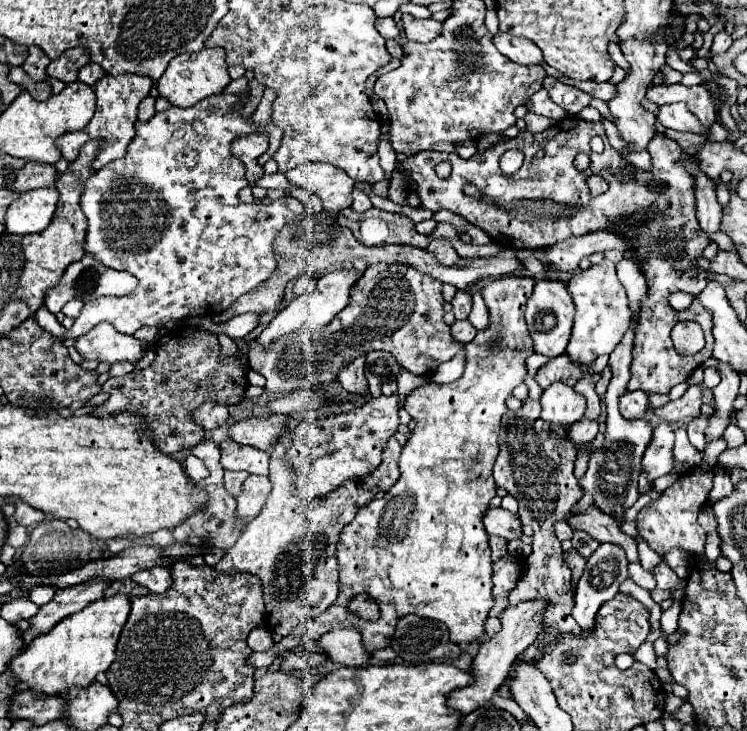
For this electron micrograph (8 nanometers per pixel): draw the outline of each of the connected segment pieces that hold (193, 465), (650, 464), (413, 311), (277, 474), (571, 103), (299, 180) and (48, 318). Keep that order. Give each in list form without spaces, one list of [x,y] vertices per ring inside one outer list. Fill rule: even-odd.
[[[193,454],[185,460],[185,470],[187,470],[187,474],[189,474],[195,482],[199,482],[199,480],[203,480],[203,478],[209,476],[209,470],[205,468],[205,464],[203,464],[199,458],[195,458]]]
[[[657,422],[653,428],[651,442],[643,454],[643,470],[649,482],[673,470],[673,430],[669,422]]]
[[[405,264],[367,266],[365,274],[351,288],[351,300],[337,314],[337,320],[319,332],[305,334],[305,338],[301,338],[301,332],[281,336],[273,348],[257,348],[257,338],[251,338],[247,344],[249,366],[265,376],[265,390],[273,394],[329,384],[337,378],[337,368],[341,368],[341,364],[349,364],[349,360],[373,350],[391,352],[405,370],[427,376],[463,350],[463,344],[451,338],[449,326],[443,322],[445,300],[441,296],[441,286],[439,280],[423,276]]]
[[[283,436],[277,442],[273,454],[271,454],[271,468],[269,468],[267,476],[269,476],[273,488],[271,488],[271,492],[267,496],[267,502],[265,502],[261,514],[243,530],[243,534],[239,536],[235,546],[225,550],[225,556],[213,566],[213,570],[221,572],[221,574],[247,572],[247,574],[253,574],[253,576],[257,576],[261,580],[263,596],[265,596],[265,624],[267,624],[269,630],[273,630],[275,634],[281,634],[281,636],[291,634],[293,628],[299,622],[307,622],[309,618],[319,616],[321,612],[325,612],[329,608],[329,604],[333,604],[337,600],[337,592],[339,592],[337,590],[337,578],[339,576],[337,576],[335,548],[337,548],[339,534],[355,518],[355,514],[357,514],[357,510],[361,506],[371,502],[379,490],[389,490],[397,482],[397,478],[399,478],[397,462],[399,462],[399,454],[401,454],[401,444],[393,436],[389,440],[387,448],[383,450],[381,466],[375,468],[369,476],[349,480],[341,488],[333,490],[329,496],[319,500],[317,504],[307,504],[305,500],[297,498],[295,492],[293,492],[293,472],[283,462],[287,444],[289,444],[289,436]]]
[[[547,76],[543,80],[543,86],[545,90],[549,92],[549,96],[569,114],[569,116],[577,116],[589,102],[591,102],[591,96],[587,92],[581,92],[579,88],[575,86],[567,86],[563,82],[559,82],[557,78],[551,78]]]
[[[311,162],[289,170],[285,176],[299,188],[315,192],[329,214],[337,214],[339,210],[349,208],[353,202],[351,192],[355,182],[333,164]]]
[[[41,306],[41,308],[35,312],[35,320],[37,320],[37,324],[39,324],[43,330],[47,330],[47,332],[53,334],[53,336],[61,336],[61,334],[65,332],[65,328],[57,322],[57,318],[55,318],[45,306]]]

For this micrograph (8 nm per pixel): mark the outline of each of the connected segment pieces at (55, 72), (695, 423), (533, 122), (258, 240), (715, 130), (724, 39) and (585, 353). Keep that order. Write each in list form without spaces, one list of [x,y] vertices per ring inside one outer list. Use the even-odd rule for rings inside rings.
[[[69,48],[65,50],[57,60],[53,60],[47,68],[47,74],[51,78],[57,78],[65,84],[75,82],[79,70],[89,64],[89,50],[87,48]]]
[[[693,418],[687,426],[687,434],[689,434],[689,442],[703,452],[703,448],[707,446],[707,440],[705,440],[705,428],[707,428],[707,418]]]
[[[531,112],[525,116],[525,122],[527,122],[527,130],[529,130],[531,134],[543,132],[543,130],[547,130],[547,128],[553,124],[553,120],[549,120],[549,118],[545,118],[545,116],[531,114]]]
[[[223,92],[205,98],[191,108],[171,106],[165,112],[155,112],[155,116],[147,122],[137,120],[137,136],[129,144],[127,154],[105,164],[83,182],[79,204],[87,216],[85,252],[107,268],[133,274],[139,284],[129,296],[101,296],[85,304],[75,328],[67,330],[63,338],[79,338],[103,320],[111,322],[121,334],[135,334],[143,326],[163,328],[169,320],[215,316],[275,272],[277,262],[273,254],[273,240],[287,222],[295,220],[303,212],[303,204],[291,196],[273,200],[271,204],[245,204],[239,200],[239,190],[247,186],[245,166],[231,154],[229,144],[249,132],[261,130],[269,134],[269,148],[258,158],[258,164],[264,165],[277,152],[283,136],[281,128],[273,122],[253,124],[251,116],[243,116],[241,108],[237,108],[241,100],[243,94]]]
[[[716,121],[713,125],[710,126],[710,133],[708,140],[714,142],[726,142],[727,136],[729,135],[729,130],[726,129],[720,121]]]
[[[721,30],[715,38],[713,38],[713,46],[711,46],[711,52],[713,54],[721,54],[721,52],[725,52],[725,50],[729,50],[729,46],[731,46],[731,36],[725,32],[725,30]]]
[[[603,260],[603,264],[599,266],[591,266],[573,274],[567,282],[567,290],[575,304],[575,322],[565,354],[575,364],[589,366],[597,356],[609,356],[613,352],[613,348],[621,342],[621,336],[629,330],[629,320],[633,320],[633,312],[629,312],[625,290],[615,276],[615,264],[611,260]]]

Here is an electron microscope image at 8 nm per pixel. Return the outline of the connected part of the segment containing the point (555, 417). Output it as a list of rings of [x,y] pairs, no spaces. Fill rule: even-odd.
[[[563,382],[551,384],[541,394],[541,406],[541,418],[561,426],[571,426],[585,414],[585,398]]]

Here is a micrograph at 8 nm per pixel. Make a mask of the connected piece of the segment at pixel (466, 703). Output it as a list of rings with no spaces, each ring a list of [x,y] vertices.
[[[537,598],[537,600],[527,600],[521,602],[517,606],[507,606],[501,614],[501,632],[497,632],[497,636],[493,638],[485,638],[481,642],[479,654],[473,660],[473,684],[467,688],[459,688],[449,696],[449,706],[453,710],[459,710],[461,714],[469,714],[481,706],[485,706],[491,696],[495,694],[495,690],[505,682],[505,678],[509,676],[509,670],[513,666],[513,662],[517,660],[517,656],[535,642],[535,638],[541,634],[541,620],[543,620],[543,610],[545,610],[545,600]]]

